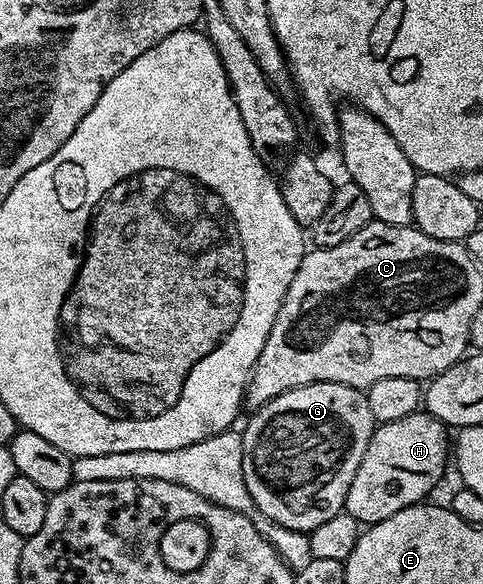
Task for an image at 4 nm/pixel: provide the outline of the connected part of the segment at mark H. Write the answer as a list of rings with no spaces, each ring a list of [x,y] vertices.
[[[418,409],[399,421],[380,424],[367,445],[367,453],[363,453],[363,461],[359,461],[351,489],[347,489],[344,514],[355,517],[362,525],[372,525],[385,522],[387,517],[402,514],[408,507],[418,506],[422,501],[428,500],[425,498],[436,489],[437,482],[445,475],[445,462],[450,462],[450,459],[450,432],[434,415]]]

